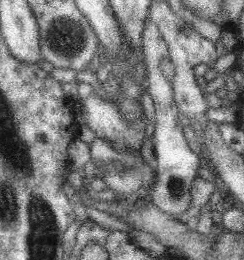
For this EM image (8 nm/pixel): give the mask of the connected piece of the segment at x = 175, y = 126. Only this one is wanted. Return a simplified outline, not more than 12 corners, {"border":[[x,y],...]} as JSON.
{"border":[[160,25],[142,42],[157,114],[150,144],[158,178],[151,198],[182,219],[206,157],[192,149]]}

